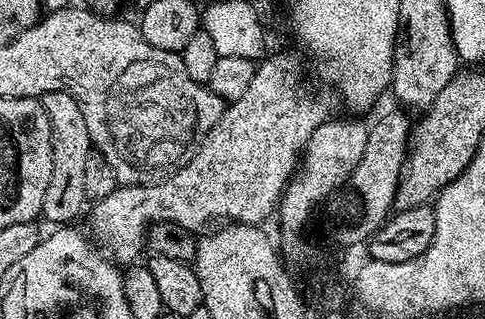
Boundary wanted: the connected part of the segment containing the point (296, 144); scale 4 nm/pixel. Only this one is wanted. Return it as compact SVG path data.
M272 55L263 58L255 66L247 91L223 110L220 121L212 125L207 135L201 136L196 150L181 166L156 183L120 185L112 193L108 193L108 197L97 200L89 208L89 234L103 248L110 247L108 255L115 264L130 265L137 260L134 258L144 251L146 233L154 223L175 223L185 231L198 233L202 231L201 227L206 227L217 219L233 221L235 224L262 225L269 215L271 218L275 214L278 200L282 198L287 183L295 174L300 149L306 146L308 137L312 137L315 129L325 119L331 118L332 111L328 96L317 95L306 87L298 87L298 63L292 56Z

